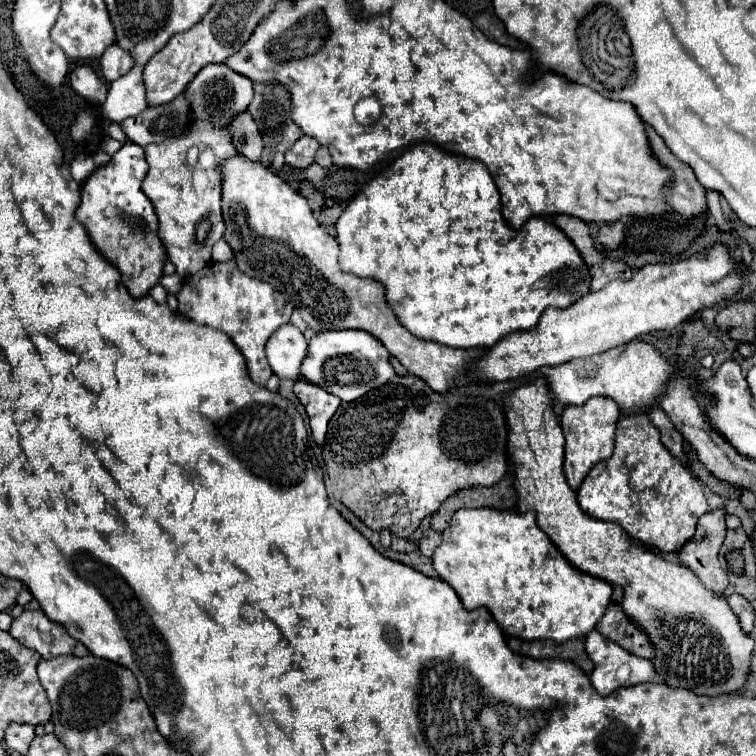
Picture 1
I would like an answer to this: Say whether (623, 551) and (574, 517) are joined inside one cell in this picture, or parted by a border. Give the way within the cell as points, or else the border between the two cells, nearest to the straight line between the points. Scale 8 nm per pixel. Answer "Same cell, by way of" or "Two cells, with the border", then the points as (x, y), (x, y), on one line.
Same cell, by way of (602, 533)

